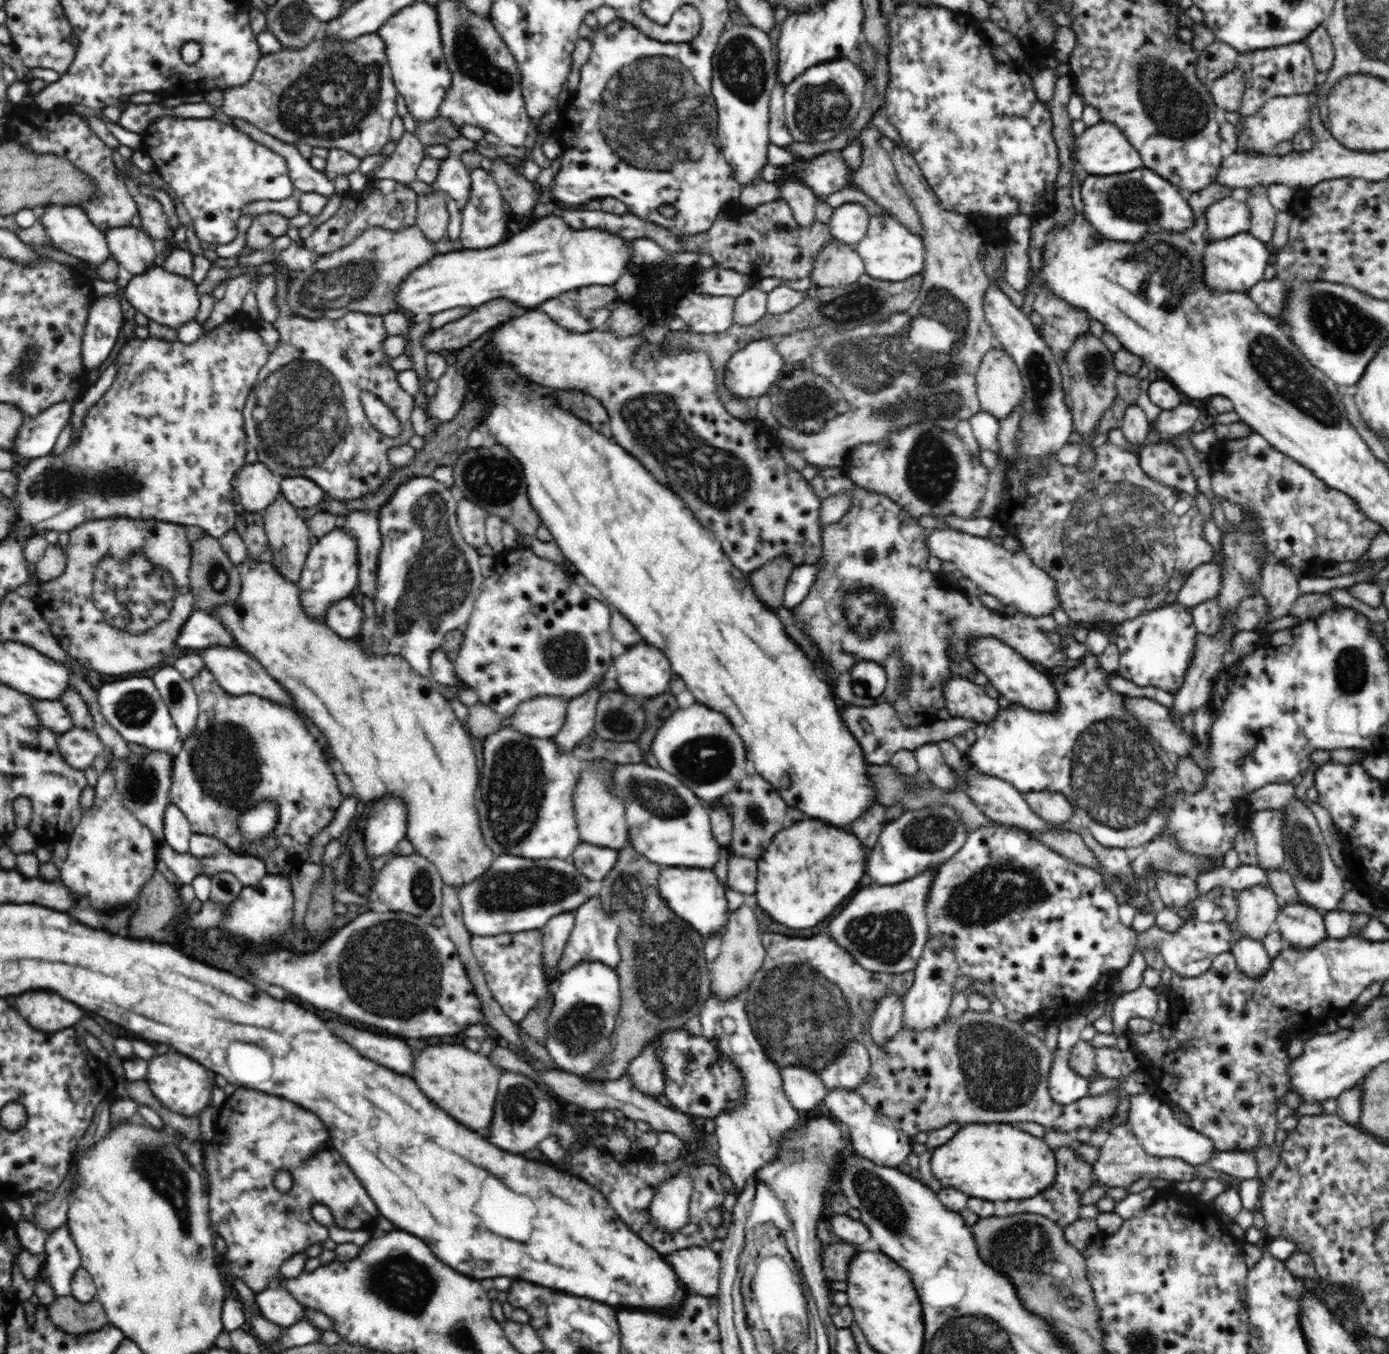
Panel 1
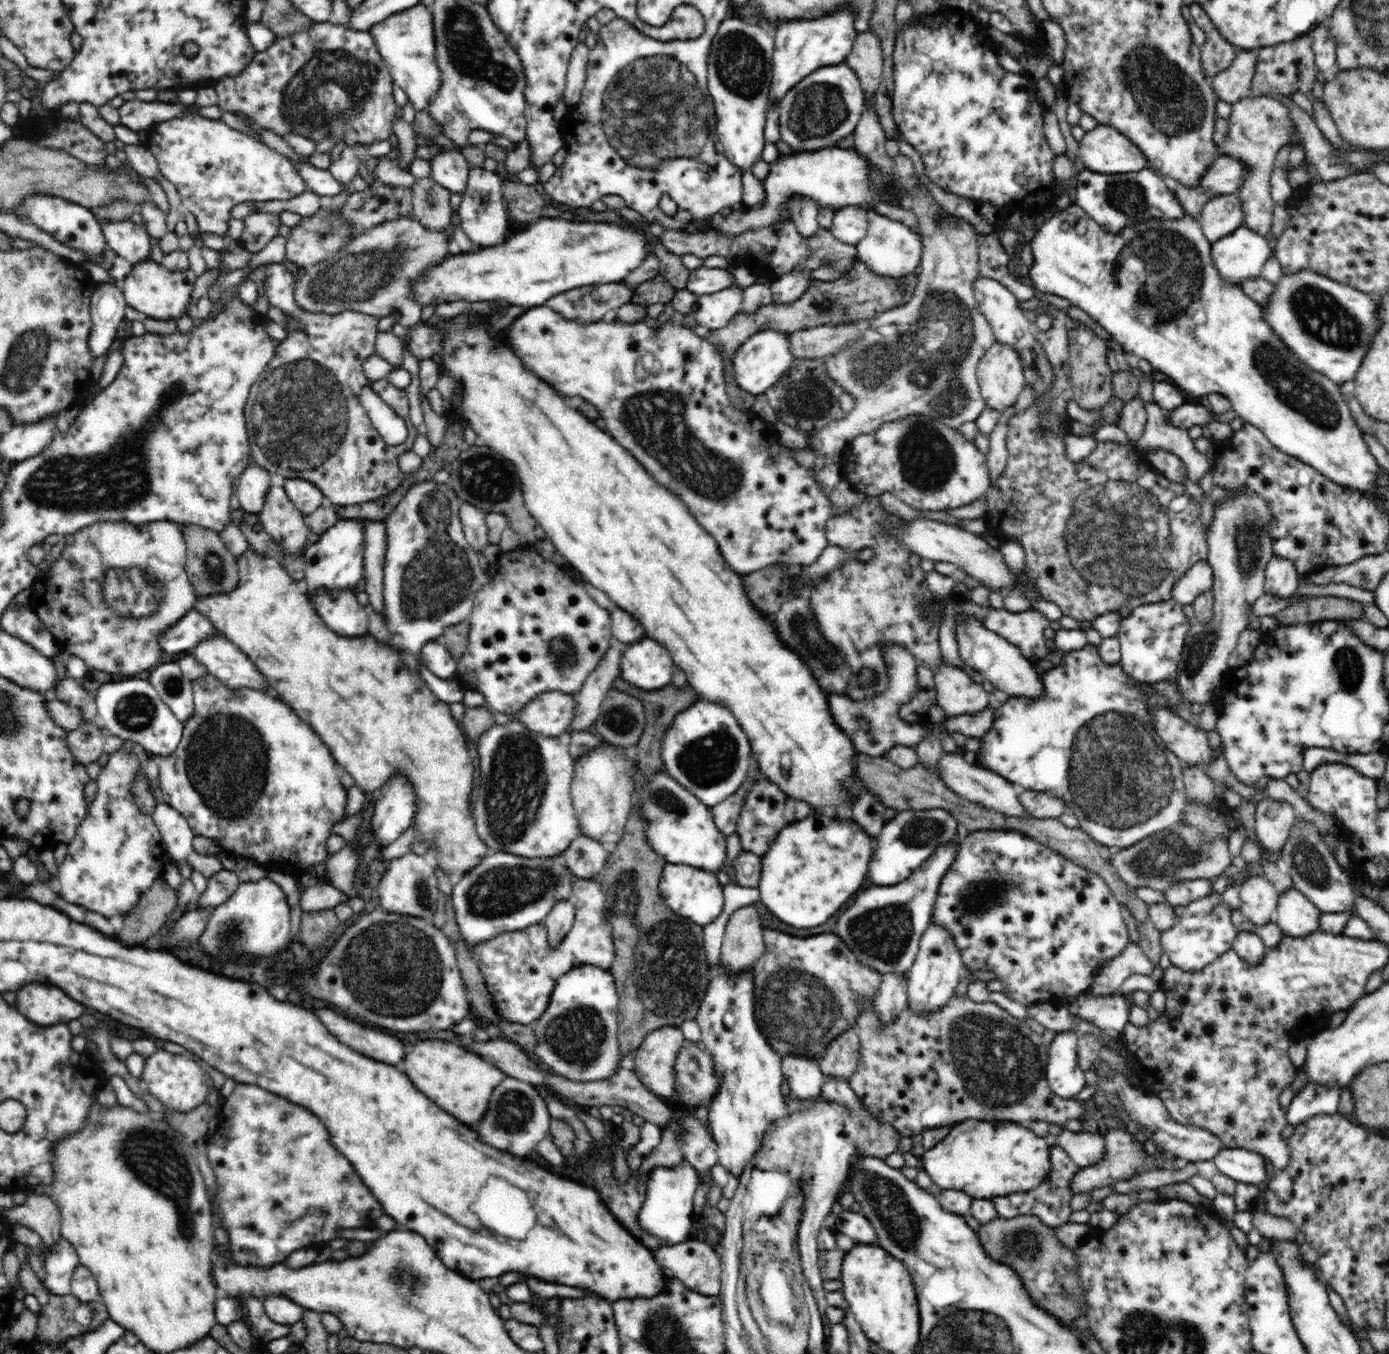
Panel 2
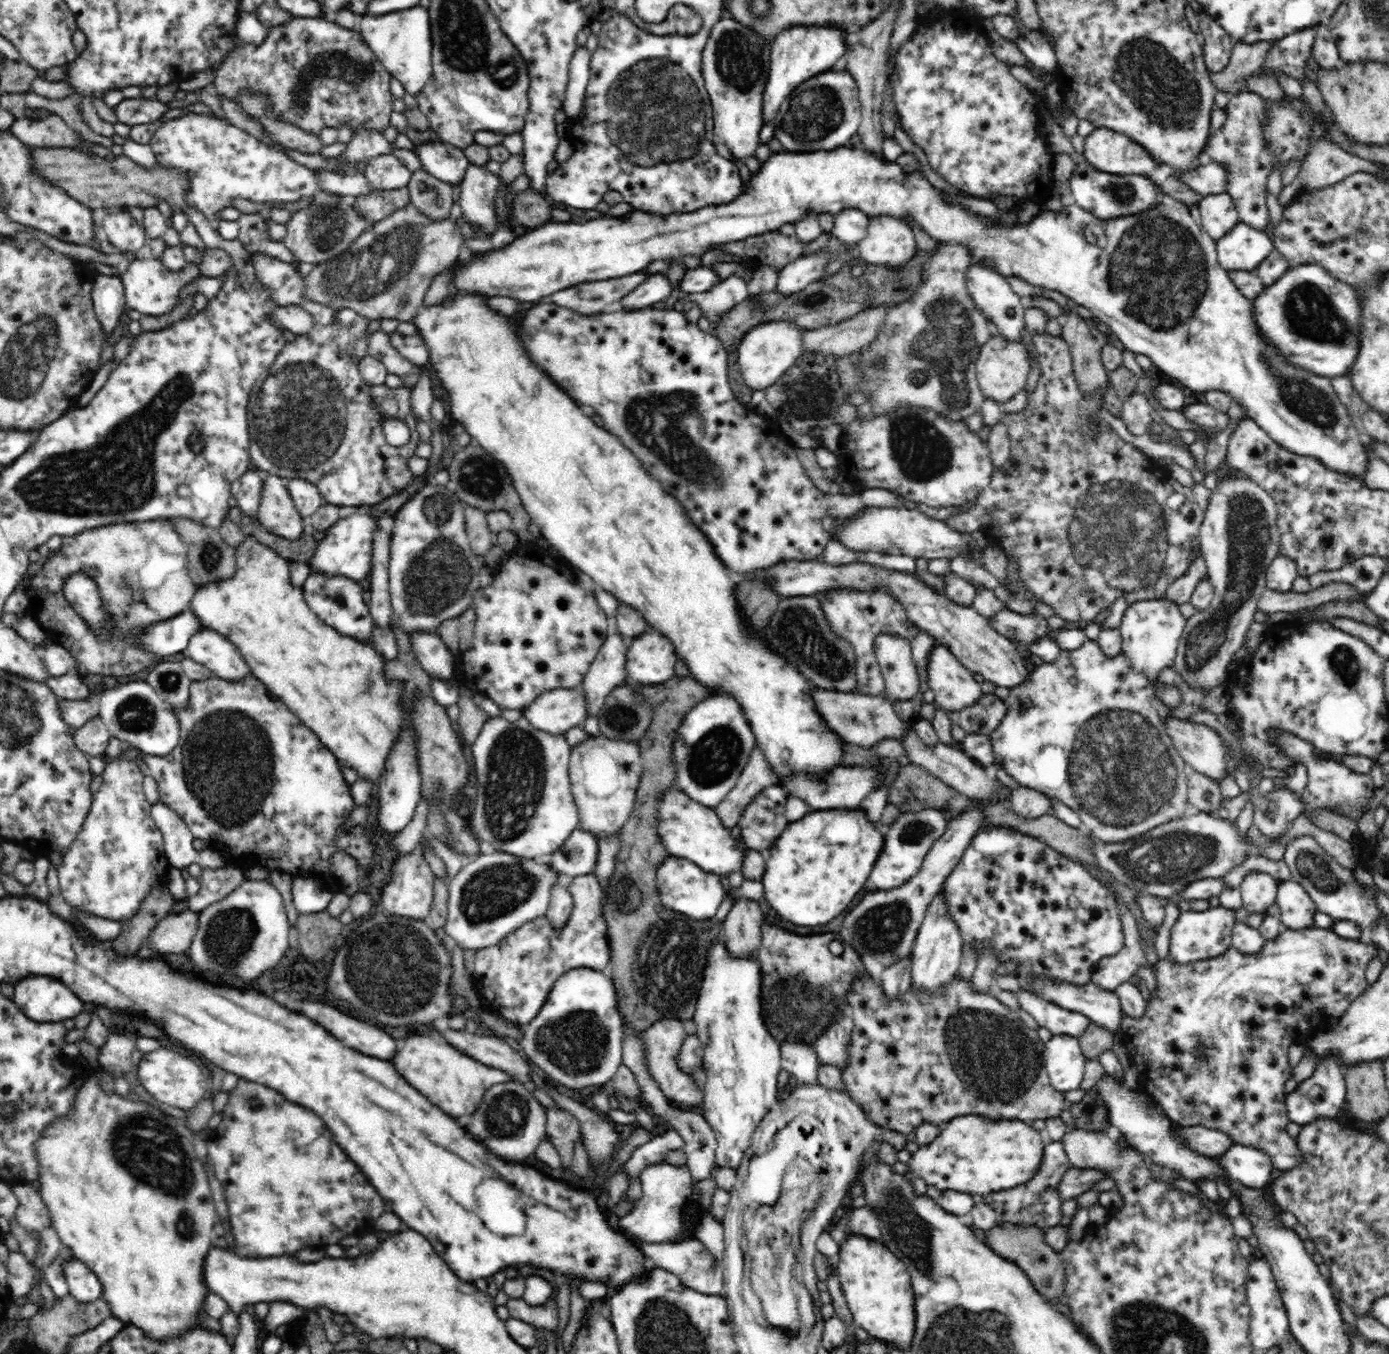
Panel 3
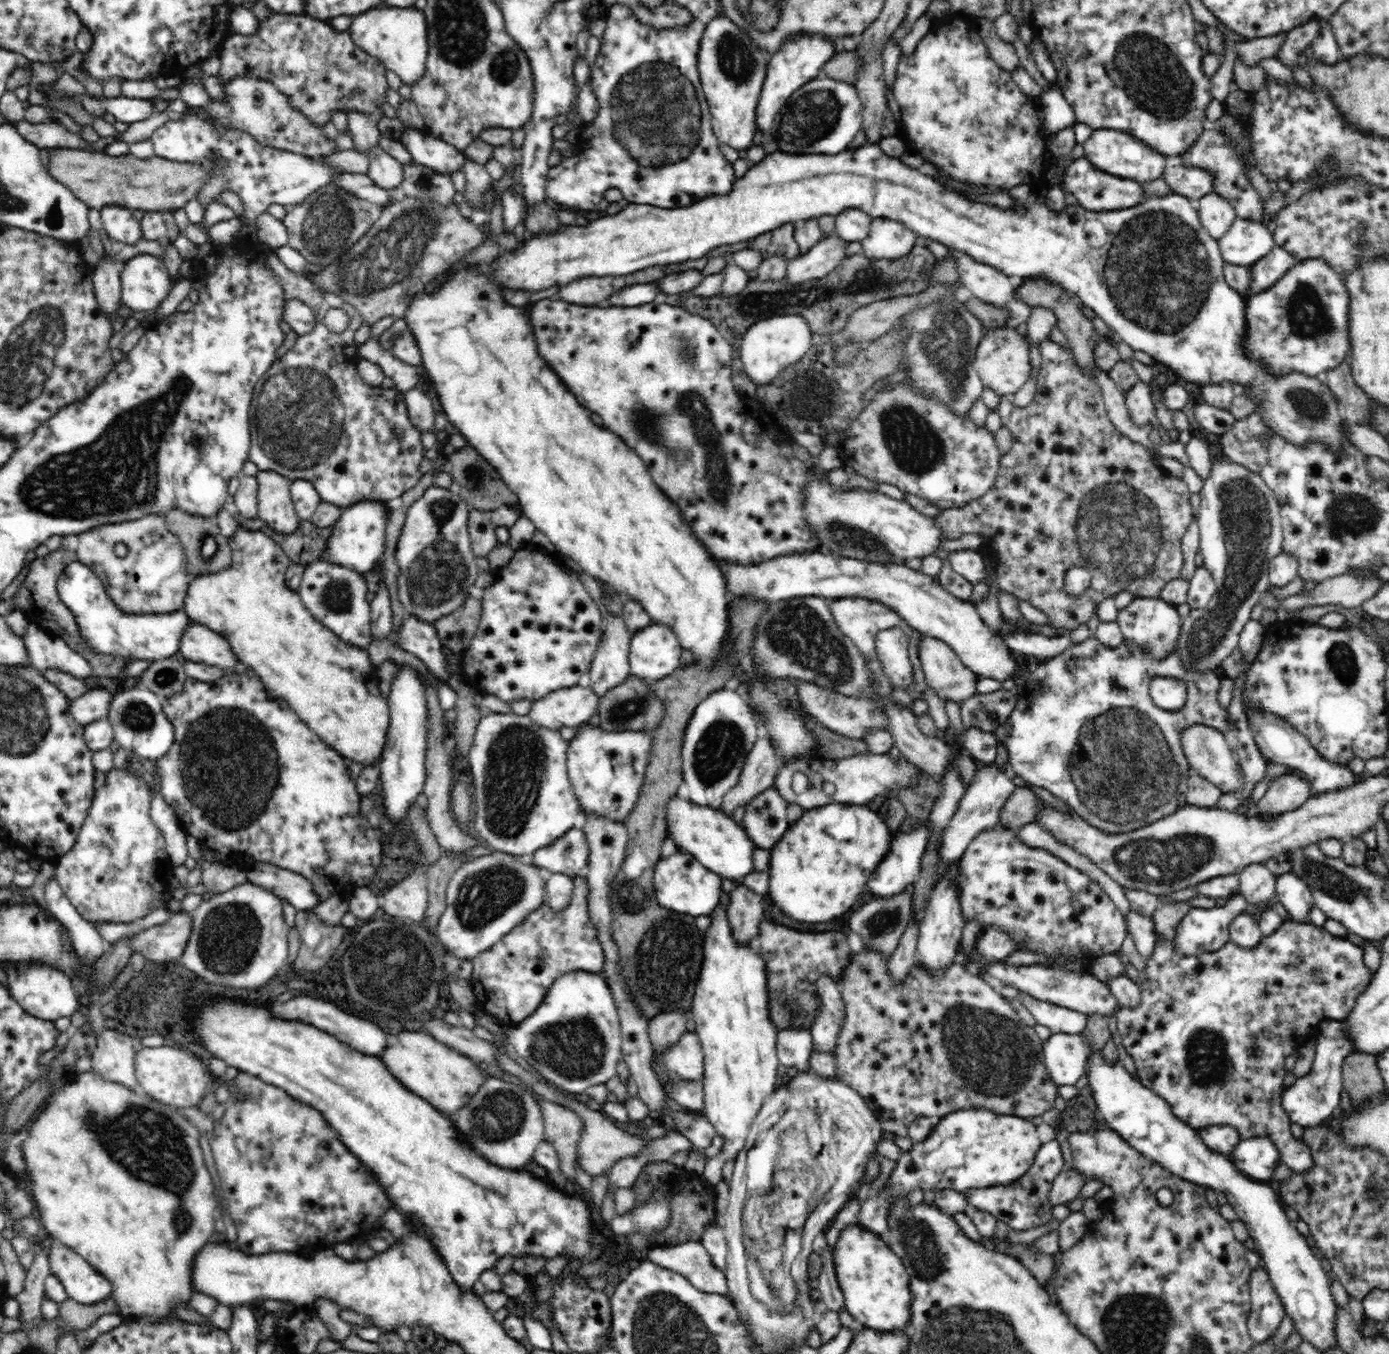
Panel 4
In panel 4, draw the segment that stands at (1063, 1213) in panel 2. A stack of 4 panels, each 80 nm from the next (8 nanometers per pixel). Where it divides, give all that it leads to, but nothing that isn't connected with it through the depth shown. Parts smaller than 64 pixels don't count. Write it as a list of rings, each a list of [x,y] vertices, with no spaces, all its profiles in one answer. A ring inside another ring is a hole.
[[[1056,1139],[1046,1142],[1038,1148],[1034,1156],[1034,1164],[1025,1176],[1010,1182],[1010,1184],[998,1184],[988,1188],[968,1188],[961,1194],[965,1194],[968,1210],[988,1211],[992,1216],[1002,1222],[1006,1222],[1012,1230],[1030,1230],[1036,1226],[1045,1226],[1052,1222],[1052,1203],[1049,1202],[1052,1182],[1064,1168],[1064,1154],[1060,1149],[1060,1143]]]

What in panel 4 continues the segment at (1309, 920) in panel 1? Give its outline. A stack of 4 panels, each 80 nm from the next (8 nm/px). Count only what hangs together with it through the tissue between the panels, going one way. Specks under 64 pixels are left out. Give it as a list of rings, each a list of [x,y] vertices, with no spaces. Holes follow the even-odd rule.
[[[1289,871],[1278,875],[1275,882],[1275,894],[1278,902],[1286,908],[1286,921],[1307,923],[1310,908],[1315,906],[1315,900],[1307,884]]]

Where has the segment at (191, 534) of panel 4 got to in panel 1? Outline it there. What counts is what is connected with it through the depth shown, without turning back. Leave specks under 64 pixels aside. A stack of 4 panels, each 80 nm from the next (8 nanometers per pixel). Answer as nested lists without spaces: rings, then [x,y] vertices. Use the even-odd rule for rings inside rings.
[[[205,531],[204,535],[192,544],[190,543],[189,582],[195,598],[195,606],[207,612],[211,612],[216,606],[236,602],[240,594],[239,566],[234,564],[226,552],[221,549],[219,539],[205,534]]]

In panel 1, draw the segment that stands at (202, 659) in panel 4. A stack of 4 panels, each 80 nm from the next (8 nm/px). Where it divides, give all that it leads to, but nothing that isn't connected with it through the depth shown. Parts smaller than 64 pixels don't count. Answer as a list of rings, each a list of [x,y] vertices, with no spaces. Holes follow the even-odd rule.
[[[210,646],[210,648],[204,648],[202,650],[202,657],[204,657],[205,668],[216,677],[216,680],[227,693],[233,695],[256,694],[268,698],[280,706],[291,708],[292,711],[300,714],[298,713],[298,707],[294,705],[294,701],[290,697],[290,693],[286,692],[286,689],[266,672],[264,666],[246,651],[238,647]]]

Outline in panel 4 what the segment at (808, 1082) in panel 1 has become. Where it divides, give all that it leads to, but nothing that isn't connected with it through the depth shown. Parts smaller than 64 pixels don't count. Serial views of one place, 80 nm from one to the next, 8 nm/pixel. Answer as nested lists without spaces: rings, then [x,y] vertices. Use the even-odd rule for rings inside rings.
[[[788,1026],[786,1030],[778,1030],[776,1049],[779,1062],[791,1073],[811,1072],[813,1038],[806,1028]]]

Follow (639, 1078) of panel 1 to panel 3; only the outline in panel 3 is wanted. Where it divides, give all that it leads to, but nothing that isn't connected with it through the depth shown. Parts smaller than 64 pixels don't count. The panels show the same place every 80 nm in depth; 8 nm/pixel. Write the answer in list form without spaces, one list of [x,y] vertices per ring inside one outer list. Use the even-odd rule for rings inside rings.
[[[675,1017],[659,1020],[643,1032],[643,1039],[646,1046],[647,1071],[654,1079],[654,1082],[656,1082],[660,1090],[662,1090],[674,1105],[684,1103],[693,1107],[703,1102],[704,1093],[702,1087],[692,1079],[692,1076],[682,1073],[677,1066],[682,1044],[684,1044],[686,1036],[683,1021]]]

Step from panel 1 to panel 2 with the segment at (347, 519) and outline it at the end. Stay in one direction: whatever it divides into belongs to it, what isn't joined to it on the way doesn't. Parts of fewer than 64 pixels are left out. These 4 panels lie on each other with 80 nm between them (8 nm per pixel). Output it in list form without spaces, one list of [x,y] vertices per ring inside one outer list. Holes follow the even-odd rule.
[[[362,520],[364,539],[364,586],[369,604],[383,616],[384,563],[387,528],[383,521]]]

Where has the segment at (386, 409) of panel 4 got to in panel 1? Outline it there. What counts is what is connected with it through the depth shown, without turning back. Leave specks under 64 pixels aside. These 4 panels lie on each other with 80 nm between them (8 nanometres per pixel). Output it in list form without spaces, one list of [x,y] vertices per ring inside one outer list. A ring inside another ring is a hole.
[[[273,272],[274,277],[276,277],[276,303],[278,303],[278,310],[279,315],[278,318],[273,322],[273,326],[276,327],[276,330],[278,330],[279,339],[276,341],[274,345],[271,346],[271,351],[269,354],[269,357],[267,358],[266,364],[262,366],[260,369],[260,372],[257,376],[257,381],[254,383],[254,386],[252,387],[252,390],[249,392],[246,404],[243,408],[243,417],[245,418],[245,432],[247,435],[247,440],[250,442],[250,444],[257,449],[258,451],[258,462],[262,462],[272,473],[276,474],[279,478],[284,477],[304,477],[308,478],[314,483],[316,483],[320,488],[322,488],[323,492],[325,494],[328,494],[328,497],[334,498],[335,501],[338,502],[348,502],[350,500],[358,500],[358,498],[362,498],[362,496],[366,496],[366,493],[377,491],[377,488],[384,482],[388,482],[390,480],[390,476],[394,474],[394,470],[396,470],[396,467],[388,461],[388,449],[390,447],[400,447],[400,446],[406,446],[409,444],[409,440],[411,437],[413,437],[416,433],[414,432],[414,429],[412,428],[412,423],[410,422],[410,414],[412,414],[412,409],[414,408],[414,400],[415,397],[413,397],[411,394],[408,394],[402,387],[400,387],[400,383],[398,383],[398,371],[392,369],[390,365],[388,365],[388,362],[390,362],[391,358],[388,357],[388,353],[384,351],[384,338],[388,336],[386,333],[386,328],[384,327],[384,320],[382,319],[381,315],[373,315],[373,314],[366,314],[358,311],[349,312],[348,314],[344,314],[342,318],[338,318],[336,320],[330,319],[330,318],[316,318],[314,320],[310,320],[309,318],[302,318],[301,316],[294,316],[291,313],[291,310],[289,310],[288,301],[287,301],[287,286],[288,286],[288,280],[290,278],[290,275],[276,275],[276,272]],[[360,392],[371,392],[374,394],[374,396],[377,396],[388,408],[392,411],[392,414],[398,418],[400,421],[400,424],[402,425],[402,434],[400,436],[396,436],[396,438],[389,438],[388,436],[385,436],[382,432],[376,428],[376,426],[372,425],[372,422],[368,420],[368,417],[366,416],[366,413],[364,412],[364,407],[362,406],[362,401],[360,401]]]

